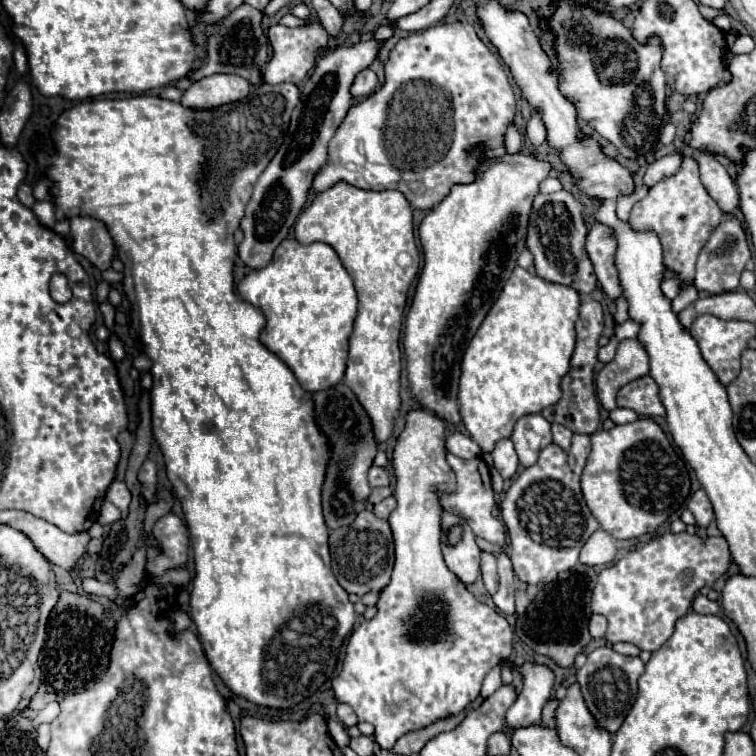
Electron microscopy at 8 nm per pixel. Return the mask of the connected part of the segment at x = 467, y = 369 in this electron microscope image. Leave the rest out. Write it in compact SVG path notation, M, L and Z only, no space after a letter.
M516 267L510 275L508 283L472 337L462 359L462 375L458 387L460 415L472 439L482 447L482 453L490 453L498 439L510 437L514 423L520 417L528 413L540 413L544 407L554 405L560 399L560 379L570 369L570 357L576 343L574 323L578 321L578 307L580 295L572 287L544 281L542 277L532 275L522 267Z

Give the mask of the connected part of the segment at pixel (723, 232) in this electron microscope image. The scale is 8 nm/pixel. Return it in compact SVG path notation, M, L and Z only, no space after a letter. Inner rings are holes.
M724 215L722 223L714 229L710 241L706 243L706 247L698 255L694 285L700 291L708 291L708 293L734 291L734 289L738 289L740 273L744 271L744 265L750 257L752 257L752 253L750 253L748 239L746 239L746 233L744 233L740 221L736 219L736 215Z

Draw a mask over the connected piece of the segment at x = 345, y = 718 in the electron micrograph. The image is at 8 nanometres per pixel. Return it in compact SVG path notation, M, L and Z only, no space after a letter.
M338 703L338 719L340 719L346 727L352 727L352 725L356 725L356 723L358 723L356 713L354 713L354 711L352 711L352 707L350 707L350 705L346 705L346 703Z

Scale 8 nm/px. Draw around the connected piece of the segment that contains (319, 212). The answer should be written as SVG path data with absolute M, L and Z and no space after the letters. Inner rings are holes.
M340 181L314 197L312 205L300 213L294 233L300 243L324 241L332 245L354 281L358 293L358 315L350 335L344 385L348 385L364 405L372 421L376 441L384 443L392 435L400 409L398 341L408 289L420 263L414 239L412 207L400 191L364 191ZM402 253L408 255L406 265L398 259Z

